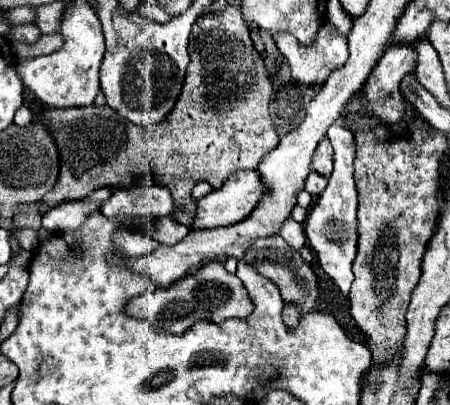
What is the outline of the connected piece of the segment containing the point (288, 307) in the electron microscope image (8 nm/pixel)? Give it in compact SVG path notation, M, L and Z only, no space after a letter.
M285 304L285 308L283 308L283 322L285 322L285 326L295 328L299 324L299 320L301 320L299 312L301 310L295 304Z

